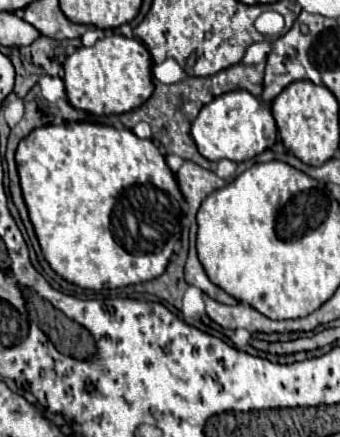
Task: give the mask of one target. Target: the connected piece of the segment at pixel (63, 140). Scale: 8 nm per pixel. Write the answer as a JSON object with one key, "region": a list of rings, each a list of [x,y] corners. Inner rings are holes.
{"region":[[[76,121],[62,123],[62,125],[44,125],[34,129],[30,135],[26,135],[18,149],[16,149],[16,165],[18,165],[18,175],[20,175],[20,187],[24,193],[24,201],[30,213],[30,221],[34,225],[40,249],[44,253],[44,259],[48,261],[48,265],[68,283],[74,283],[82,289],[116,289],[116,287],[126,287],[126,285],[134,285],[134,283],[144,283],[150,279],[156,279],[158,275],[164,273],[168,259],[174,251],[174,245],[180,241],[182,235],[182,203],[184,197],[178,189],[176,177],[170,171],[170,167],[164,161],[164,155],[158,151],[158,147],[150,141],[150,139],[138,139],[130,129],[124,127],[116,128],[110,125]]]}

